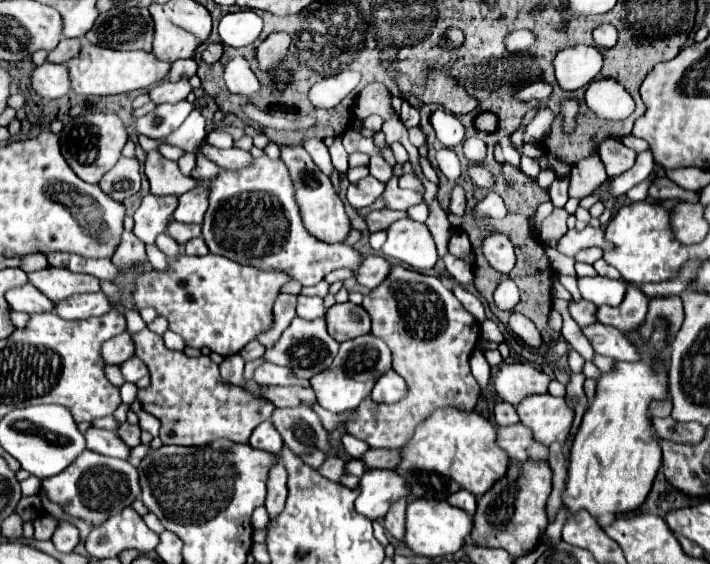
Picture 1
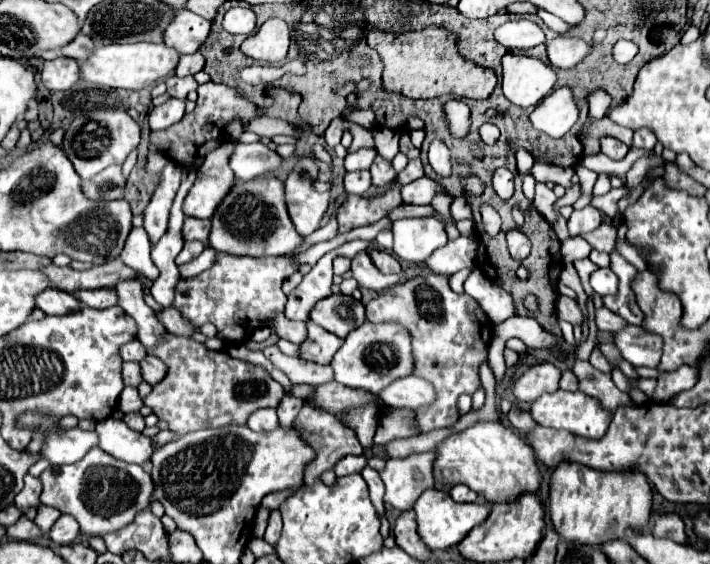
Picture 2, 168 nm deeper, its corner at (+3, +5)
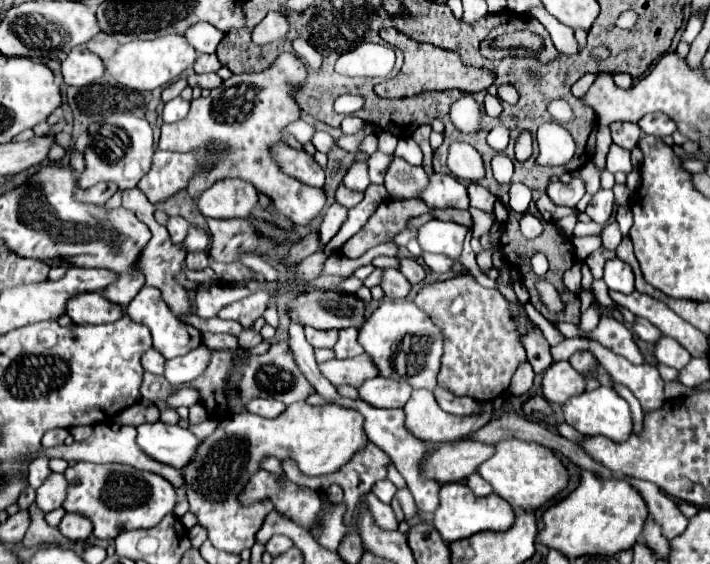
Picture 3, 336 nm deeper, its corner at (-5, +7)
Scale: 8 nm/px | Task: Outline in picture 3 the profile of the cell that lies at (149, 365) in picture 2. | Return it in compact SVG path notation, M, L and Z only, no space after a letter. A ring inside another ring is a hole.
M198 346L196 350L188 352L186 356L166 360L164 378L170 384L186 384L200 376L210 362L210 350L206 346Z

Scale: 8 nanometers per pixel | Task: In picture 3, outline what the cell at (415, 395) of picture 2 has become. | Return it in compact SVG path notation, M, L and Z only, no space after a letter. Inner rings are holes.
M440 384L432 392L434 392L434 398L436 398L438 406L444 412L450 412L454 416L466 416L466 414L480 412L480 406L478 406L476 400L472 400L472 398L460 398L460 396L452 394L448 388L444 388Z

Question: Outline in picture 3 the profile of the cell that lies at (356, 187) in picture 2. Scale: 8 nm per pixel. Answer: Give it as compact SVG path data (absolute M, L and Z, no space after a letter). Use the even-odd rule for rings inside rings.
M374 152L368 158L368 176L370 176L372 184L382 184L386 168L388 168L390 162L392 162L392 156L386 156L386 154L380 154L380 152Z

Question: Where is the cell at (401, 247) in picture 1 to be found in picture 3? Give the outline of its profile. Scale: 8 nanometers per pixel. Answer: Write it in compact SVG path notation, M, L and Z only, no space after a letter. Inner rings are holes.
M430 220L418 228L418 244L422 252L438 252L450 258L458 258L462 252L466 228L456 222Z

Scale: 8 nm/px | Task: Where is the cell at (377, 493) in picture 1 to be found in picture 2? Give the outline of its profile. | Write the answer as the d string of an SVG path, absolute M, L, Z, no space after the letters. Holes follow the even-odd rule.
M434 452L412 454L402 460L390 458L386 462L384 472L380 474L386 486L384 502L390 502L396 510L412 508L416 498L424 490L434 488L434 476L432 476L434 460L436 460Z

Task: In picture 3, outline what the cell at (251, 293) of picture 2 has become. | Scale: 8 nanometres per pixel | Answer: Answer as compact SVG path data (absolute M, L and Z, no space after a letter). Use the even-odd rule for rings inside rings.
M304 328L306 330L306 340L314 346L314 348L332 348L338 340L338 330L314 330L314 328Z

